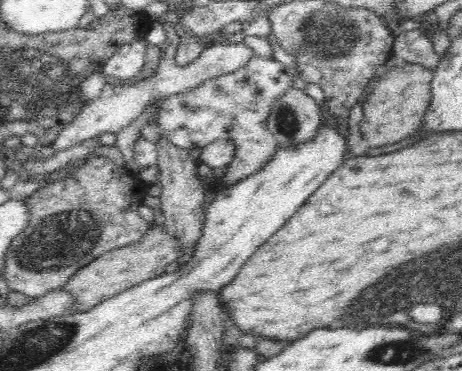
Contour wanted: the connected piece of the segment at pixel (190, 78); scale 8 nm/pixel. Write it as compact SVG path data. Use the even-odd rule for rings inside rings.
M172 22L162 23L169 45L165 48L165 56L157 67L156 74L135 85L112 85L106 82L100 96L93 102L82 108L82 111L74 120L63 126L58 136L51 142L51 148L55 151L66 150L70 146L76 146L84 140L97 138L105 132L118 133L124 126L136 120L146 106L153 102L158 103L170 96L183 94L193 90L199 84L208 79L212 79L227 73L235 72L243 68L255 55L254 50L246 46L244 42L240 44L222 44L218 41L210 42L208 47L189 66L176 65L176 52L180 44L180 38Z

